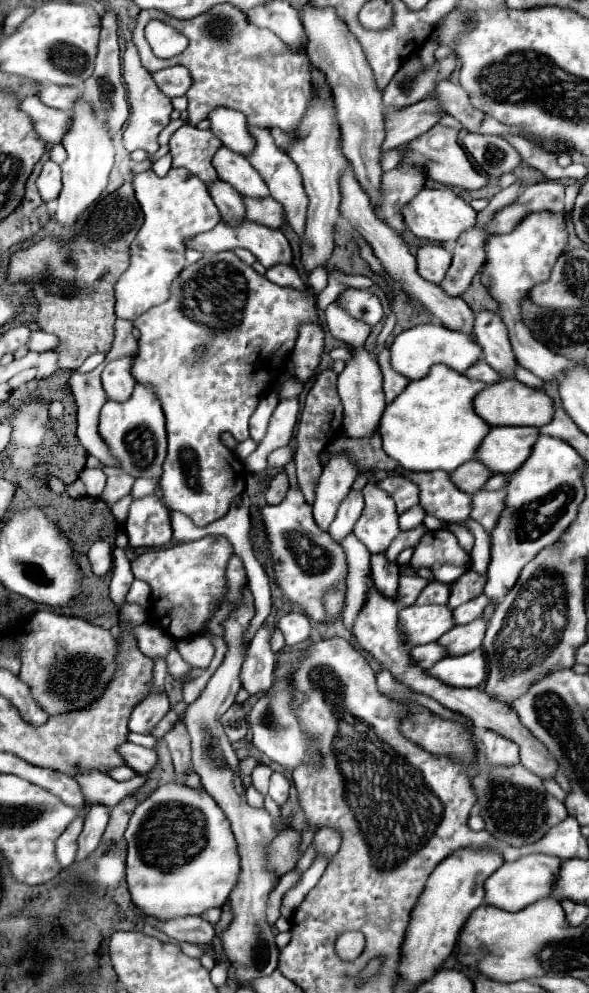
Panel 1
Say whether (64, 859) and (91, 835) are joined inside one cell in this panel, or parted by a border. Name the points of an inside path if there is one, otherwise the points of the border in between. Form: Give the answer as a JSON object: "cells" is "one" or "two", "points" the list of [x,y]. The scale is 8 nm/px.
{"cells":"two","points":[[76,861],[79,835],[81,834],[84,825],[84,815]]}

